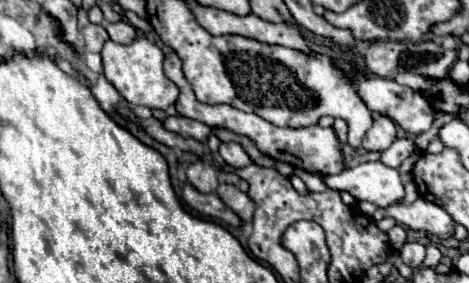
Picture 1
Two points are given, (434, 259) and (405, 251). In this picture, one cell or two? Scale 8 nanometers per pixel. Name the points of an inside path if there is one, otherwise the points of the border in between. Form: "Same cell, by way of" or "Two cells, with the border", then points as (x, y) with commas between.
Two cells, with the border (423, 267), (423, 261), (426, 255), (426, 244)

